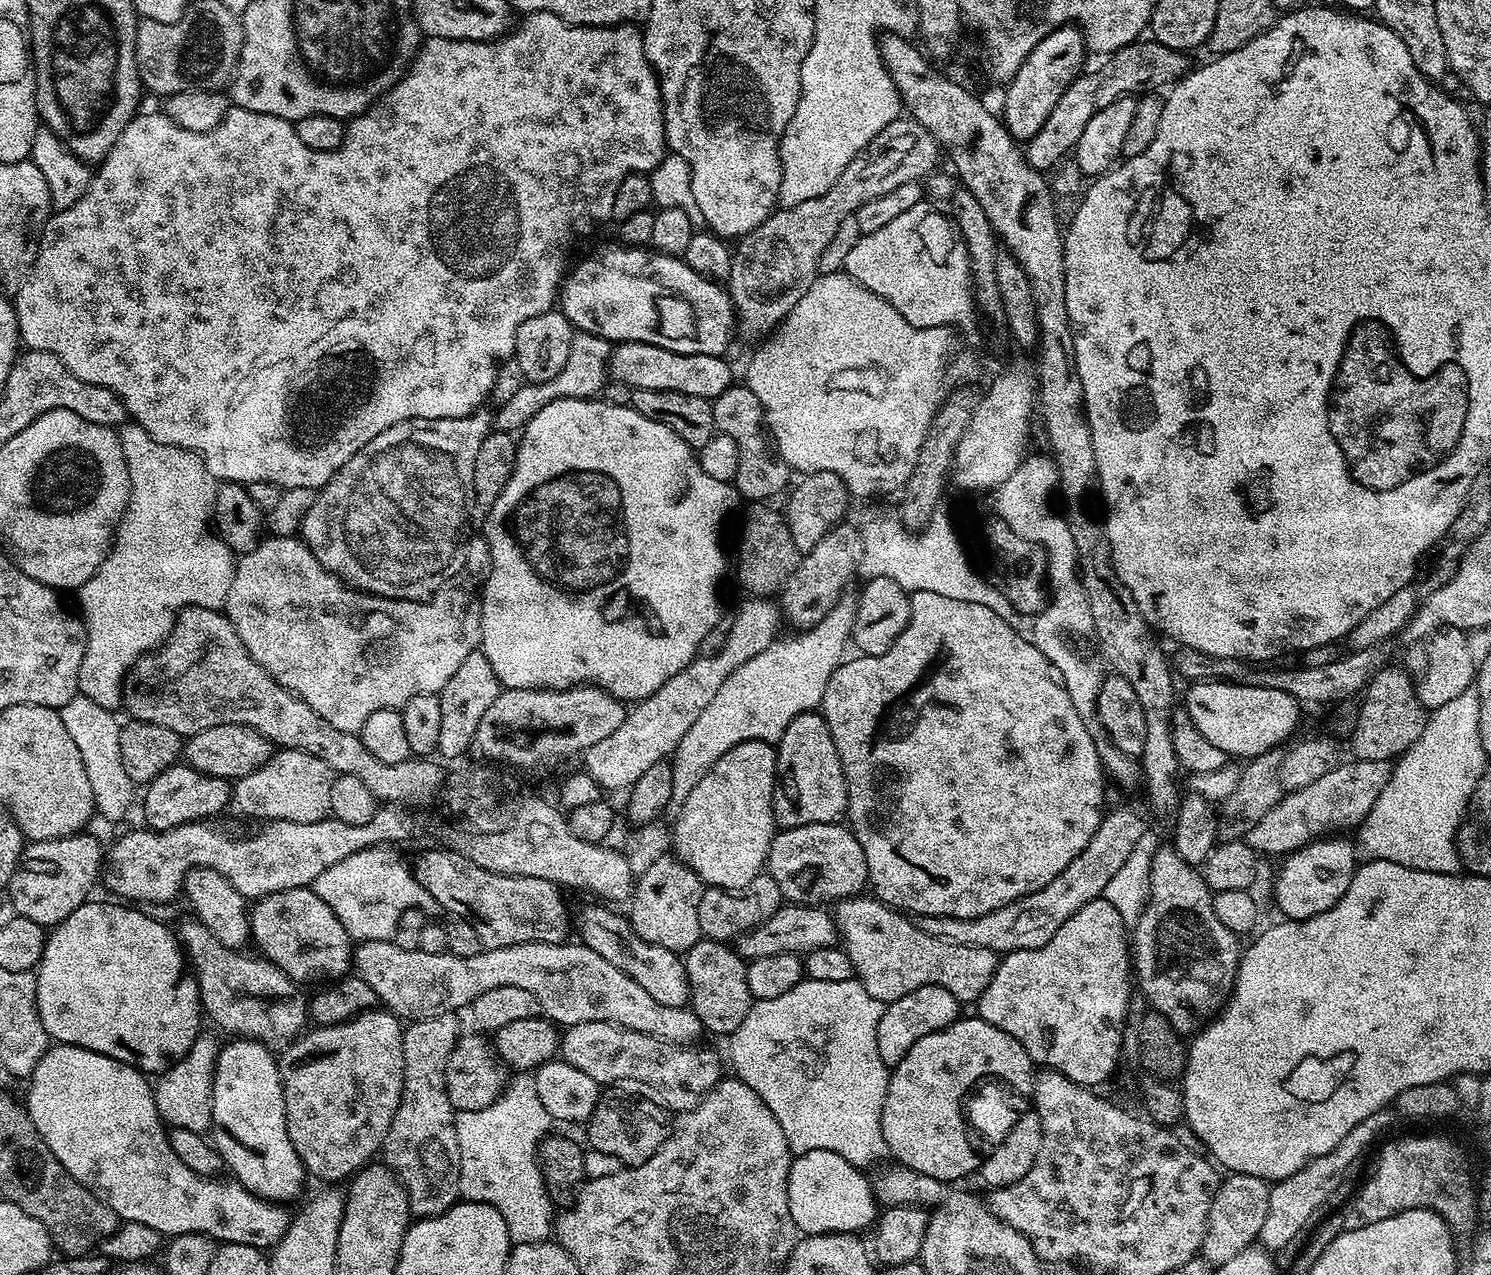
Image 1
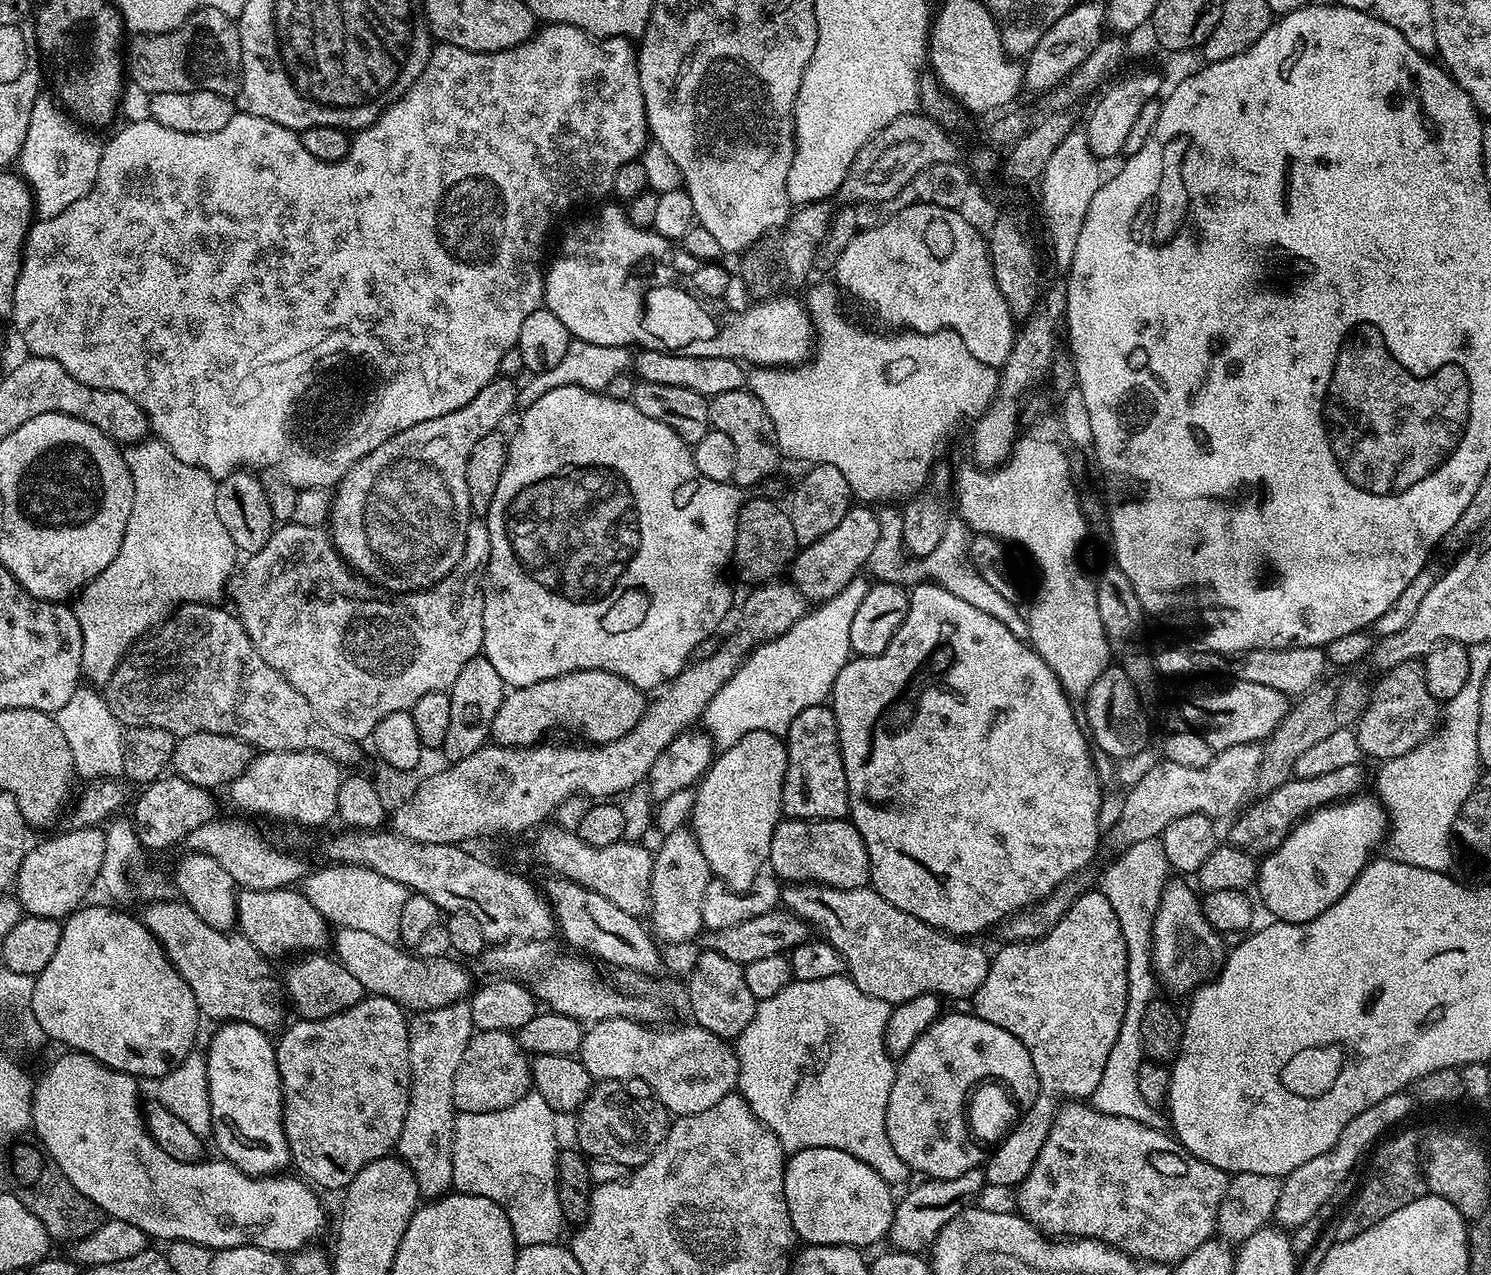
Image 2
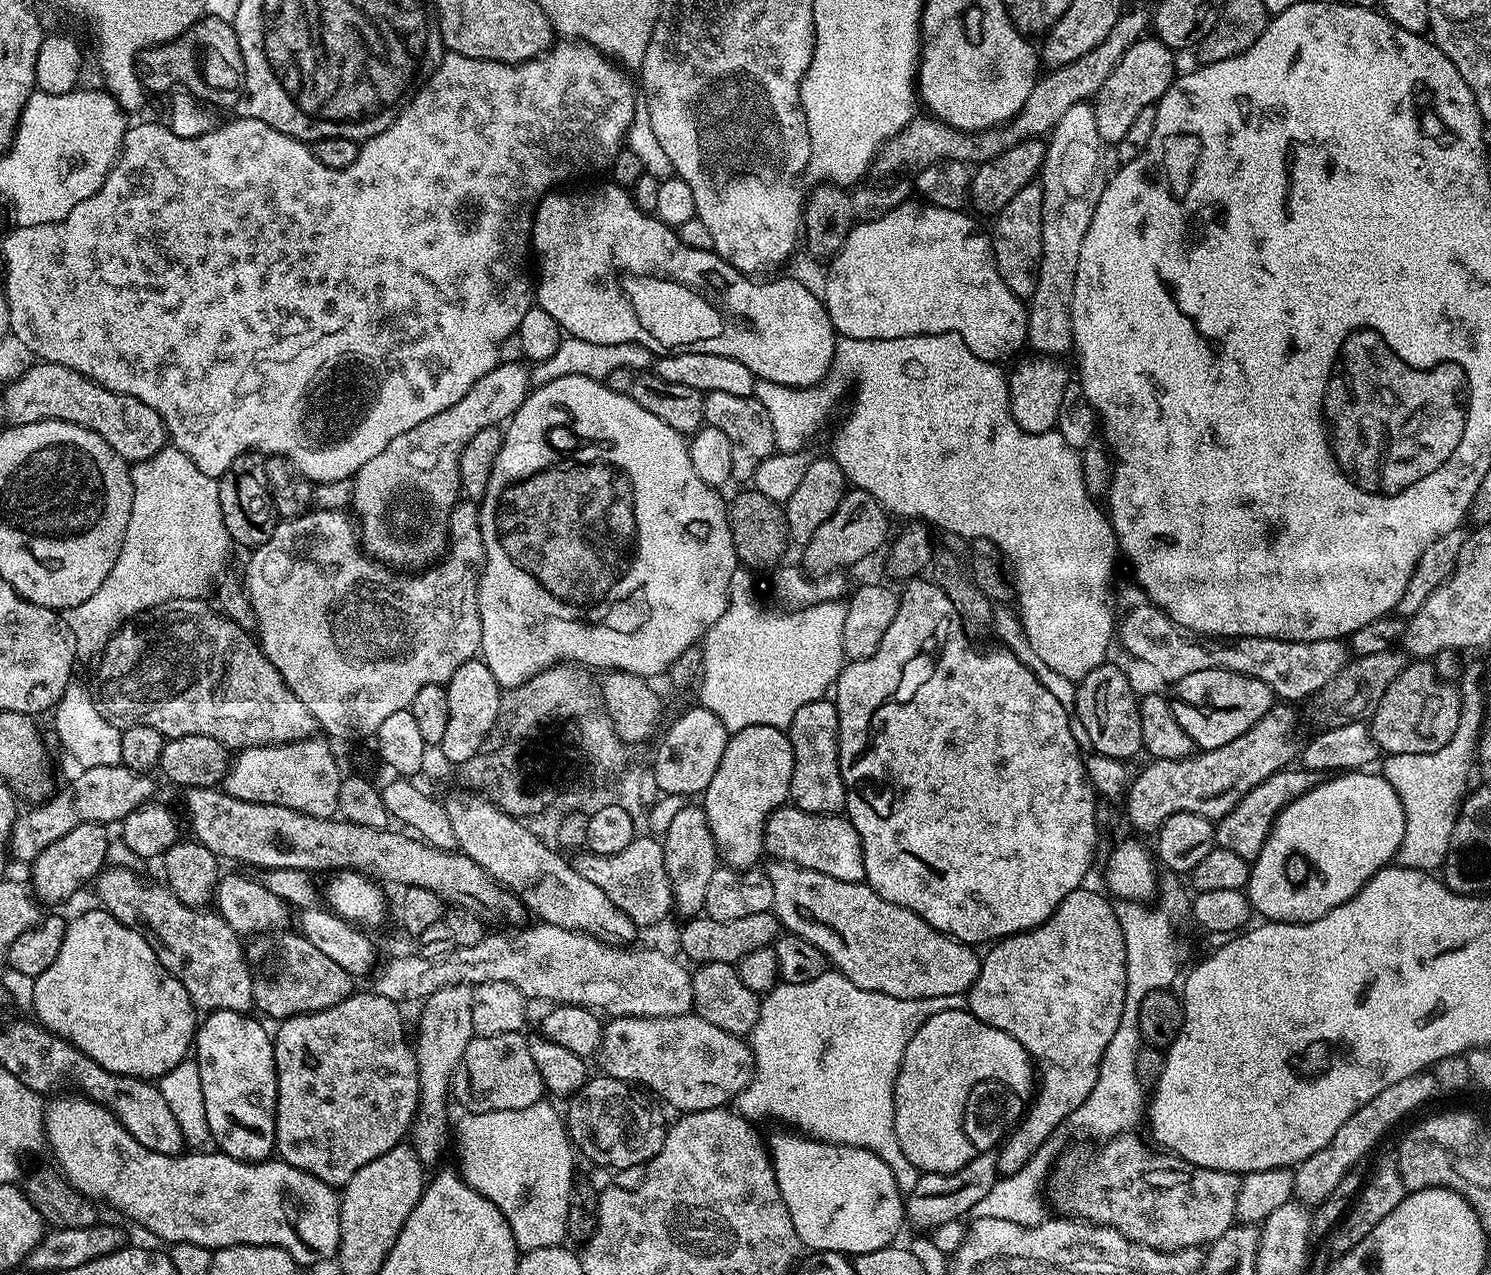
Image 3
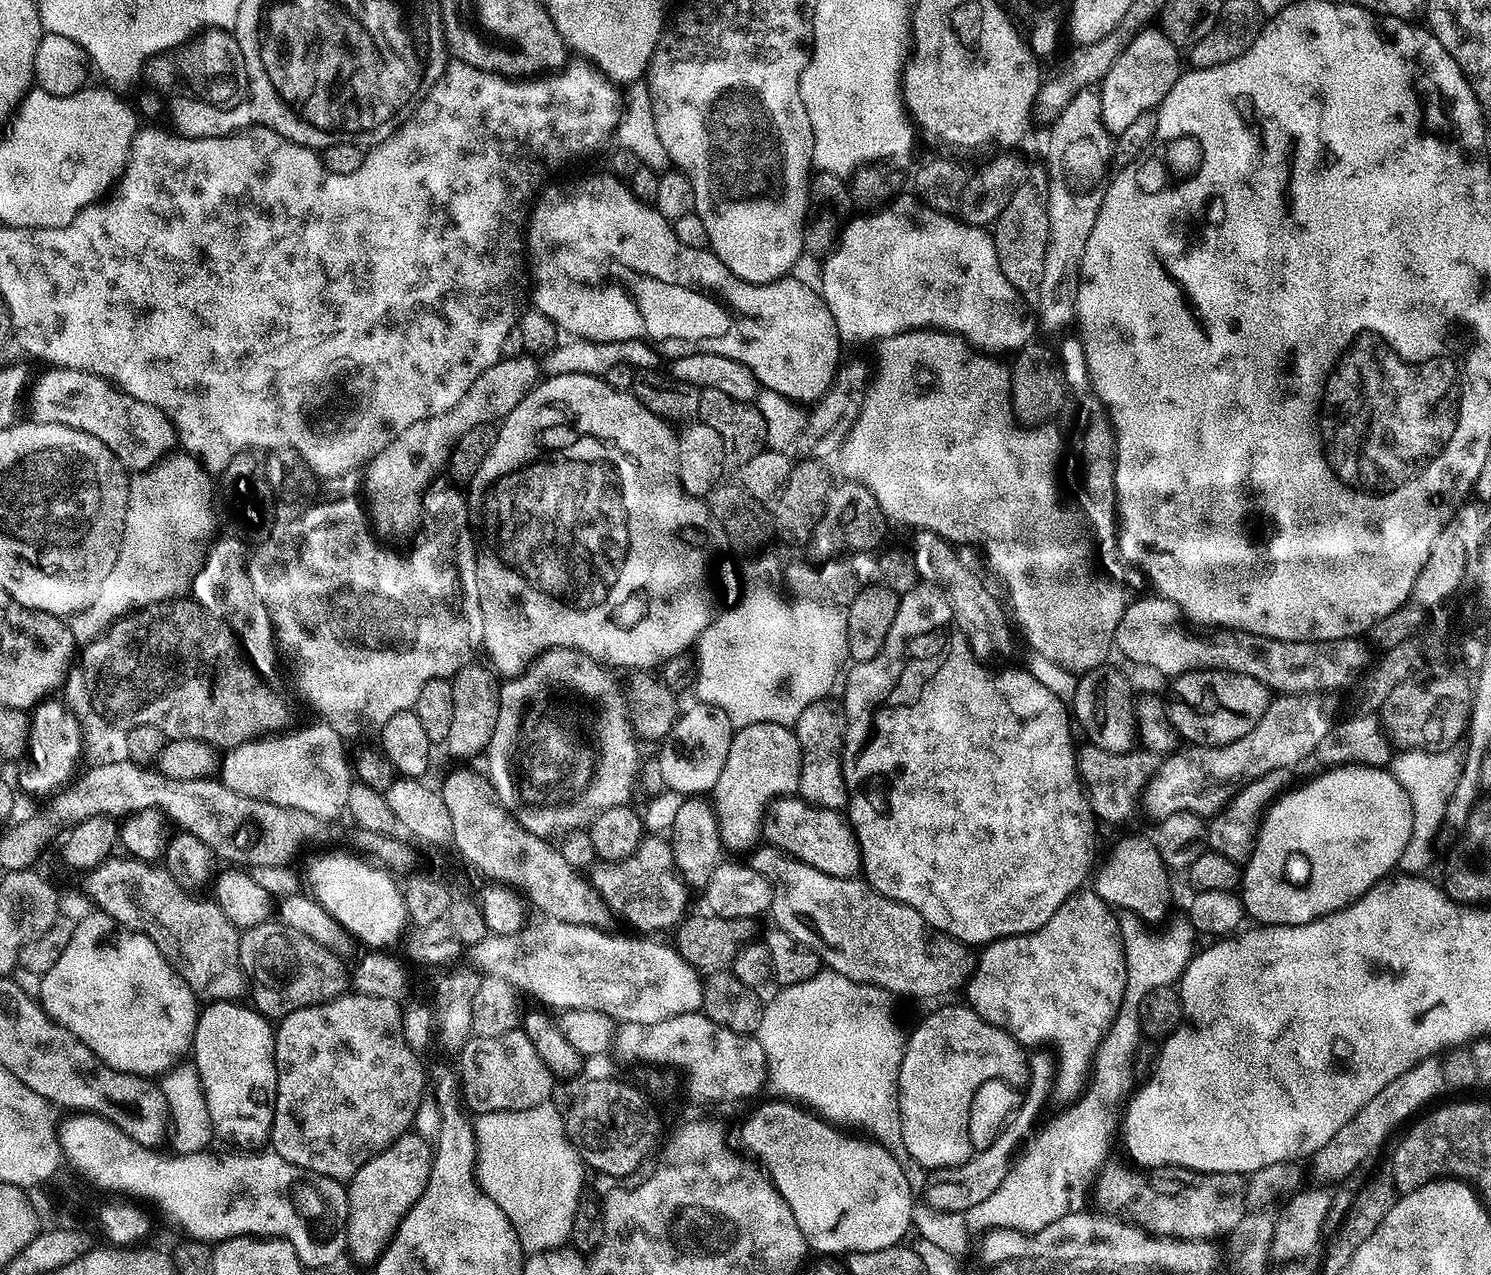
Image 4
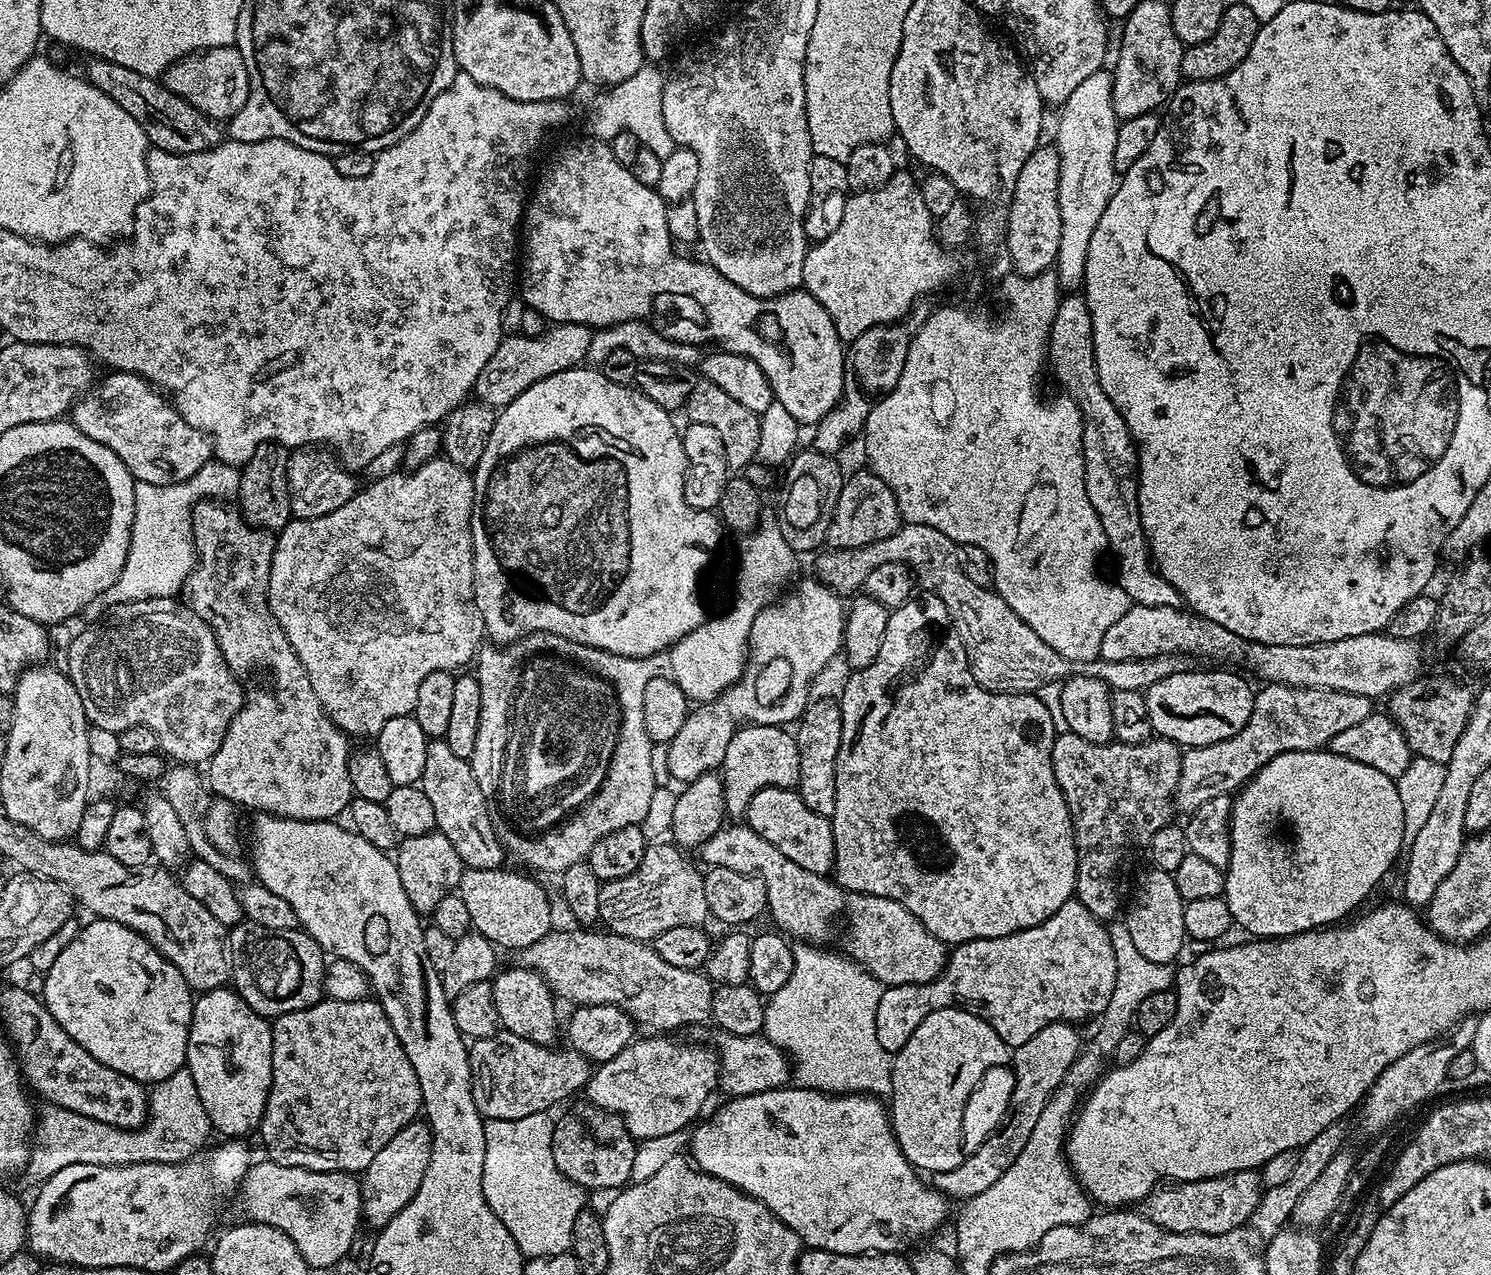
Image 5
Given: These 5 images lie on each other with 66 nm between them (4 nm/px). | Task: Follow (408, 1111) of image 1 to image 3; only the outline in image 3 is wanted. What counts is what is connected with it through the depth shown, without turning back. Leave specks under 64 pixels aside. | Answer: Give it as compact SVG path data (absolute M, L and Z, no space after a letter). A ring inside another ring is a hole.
M445 983L434 995L427 997L423 1001L424 1009L420 1012L420 1029L414 1036L414 1053L416 1058L416 1069L418 1070L418 1086L420 1087L420 1097L416 1102L416 1112L412 1117L410 1127L410 1147L416 1153L420 1163L431 1166L436 1159L444 1152L444 1143L448 1140L448 1100L450 1104L450 1081L460 1065L462 1054L466 1054L466 1046L470 1046L473 1038L472 1019L470 1010L472 1009L473 985L448 984Z

